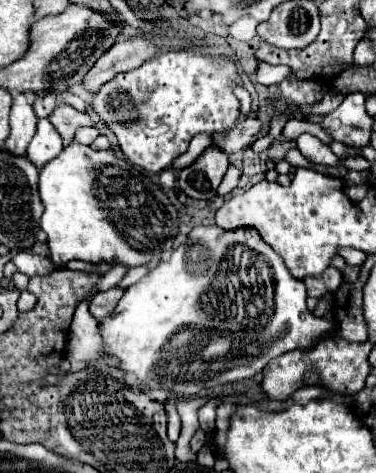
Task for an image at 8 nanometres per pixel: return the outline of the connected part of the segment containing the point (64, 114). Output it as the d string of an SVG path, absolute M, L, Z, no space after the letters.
M61 103L53 109L53 113L49 115L49 121L53 123L53 127L57 129L57 133L63 137L63 143L69 145L73 139L73 133L77 127L81 125L93 125L89 113L81 113L77 109L73 109L67 103Z

